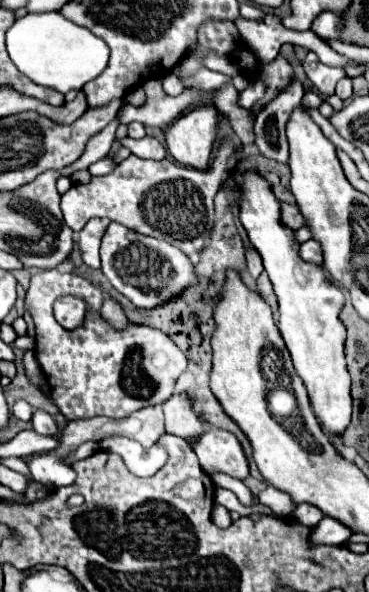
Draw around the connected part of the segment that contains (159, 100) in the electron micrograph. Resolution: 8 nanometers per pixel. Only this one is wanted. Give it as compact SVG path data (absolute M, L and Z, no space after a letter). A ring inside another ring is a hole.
M154 79L146 81L142 87L146 91L146 103L142 107L122 105L122 109L118 113L120 123L128 125L132 121L142 121L144 125L164 129L176 119L176 115L186 111L190 105L202 103L202 93L194 91L194 89L184 89L182 95L168 97L162 91L162 85Z

